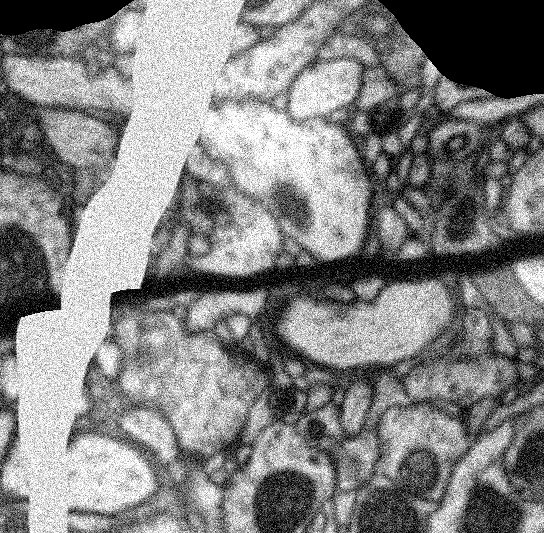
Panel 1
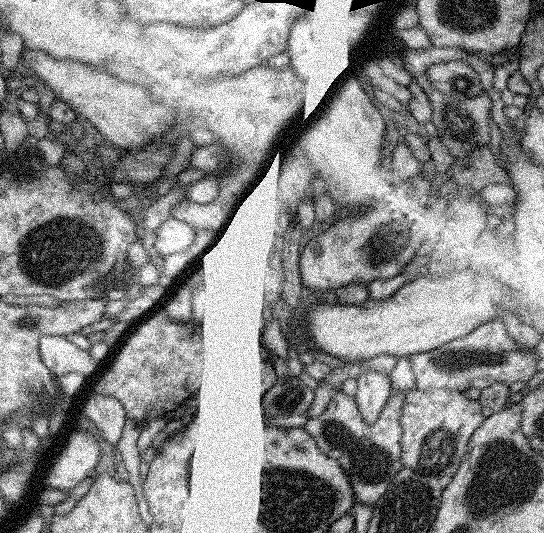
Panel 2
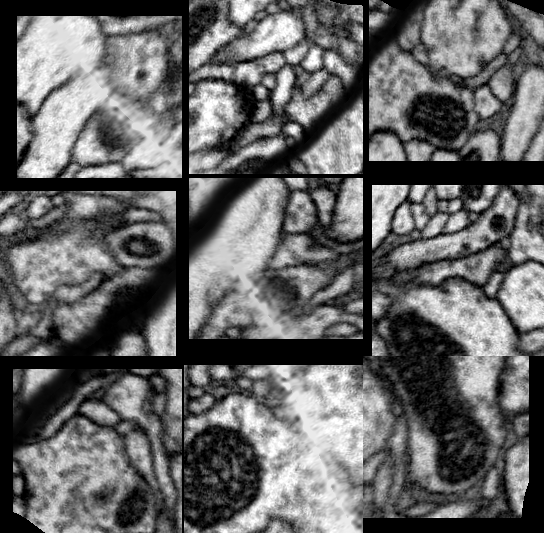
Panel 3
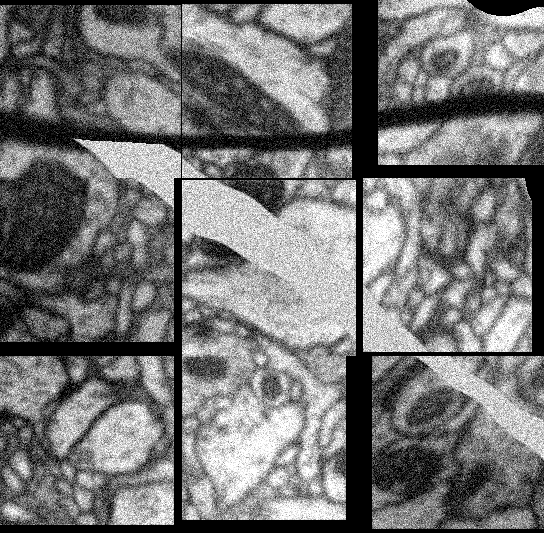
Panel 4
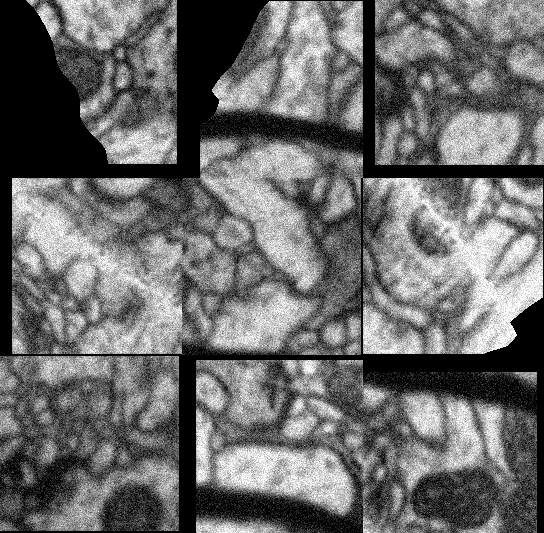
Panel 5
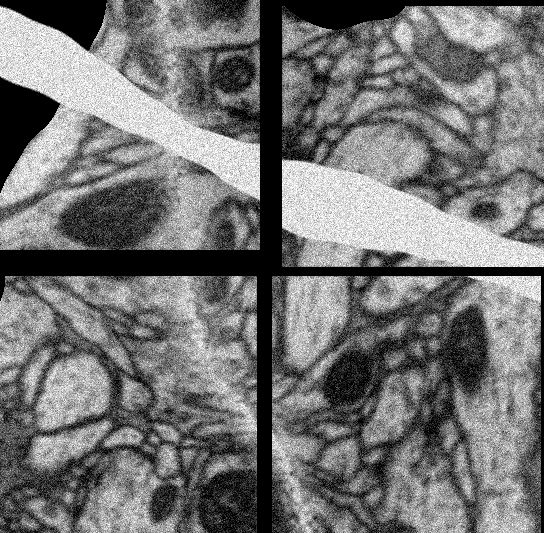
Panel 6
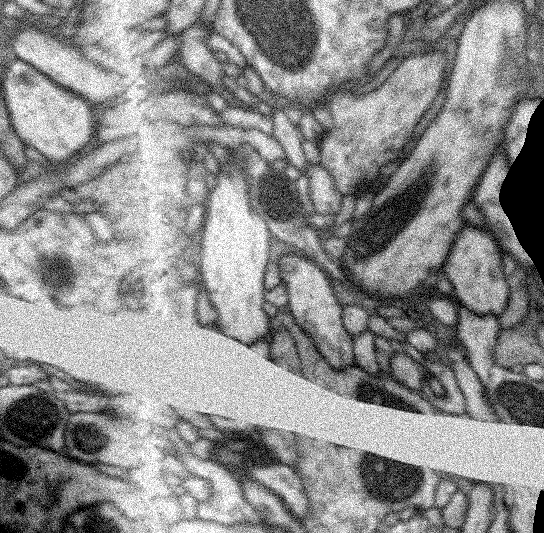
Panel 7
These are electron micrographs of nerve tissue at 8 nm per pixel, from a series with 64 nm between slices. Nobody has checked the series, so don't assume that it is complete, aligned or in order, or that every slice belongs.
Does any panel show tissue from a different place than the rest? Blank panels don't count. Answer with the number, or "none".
none

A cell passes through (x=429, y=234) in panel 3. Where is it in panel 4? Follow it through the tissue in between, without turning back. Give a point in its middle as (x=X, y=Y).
(x=403, y=93)

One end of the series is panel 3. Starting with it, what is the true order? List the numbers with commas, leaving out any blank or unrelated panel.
3, 4, 7, 6, 1, 2, 5

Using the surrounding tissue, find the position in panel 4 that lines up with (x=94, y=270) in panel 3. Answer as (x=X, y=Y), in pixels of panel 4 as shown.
(x=237, y=409)

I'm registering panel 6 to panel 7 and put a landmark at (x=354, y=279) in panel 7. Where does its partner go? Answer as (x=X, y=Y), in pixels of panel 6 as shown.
(x=481, y=291)

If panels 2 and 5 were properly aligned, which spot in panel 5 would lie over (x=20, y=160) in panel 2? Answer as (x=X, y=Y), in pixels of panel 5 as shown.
(x=49, y=466)

